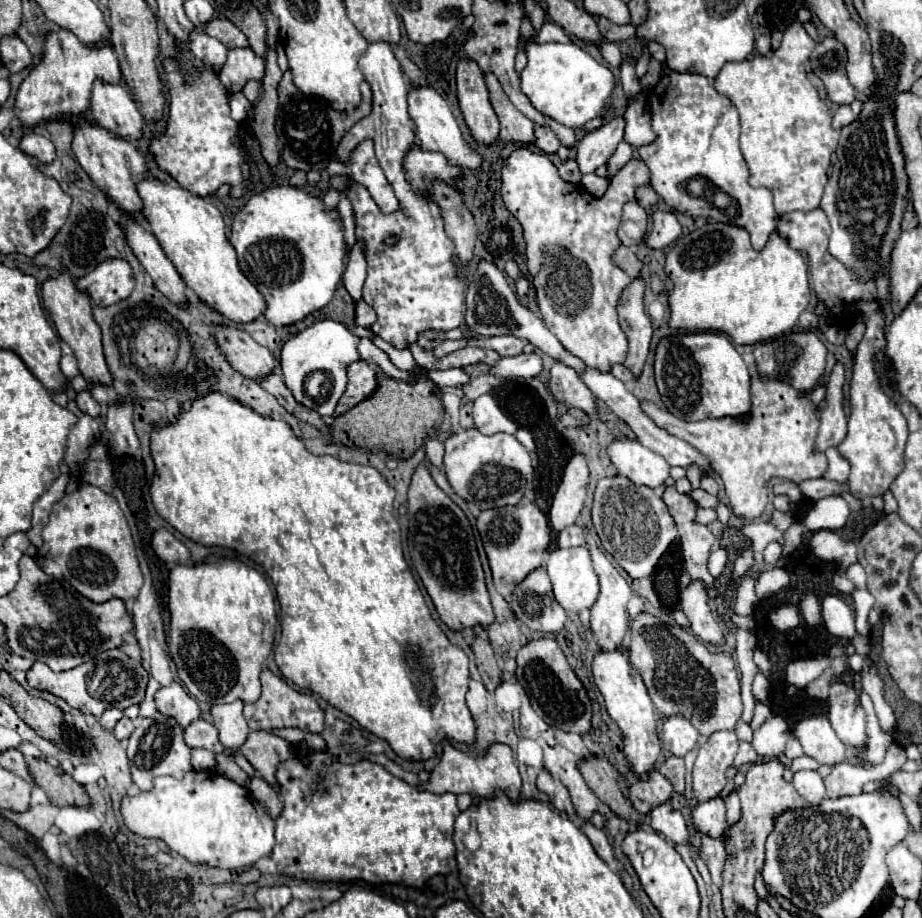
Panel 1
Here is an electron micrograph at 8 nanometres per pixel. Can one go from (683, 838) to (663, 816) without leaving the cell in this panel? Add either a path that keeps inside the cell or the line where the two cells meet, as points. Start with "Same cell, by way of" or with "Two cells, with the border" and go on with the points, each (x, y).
Same cell, by way of (664, 821)

